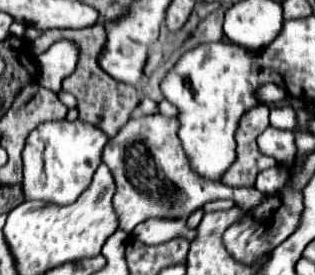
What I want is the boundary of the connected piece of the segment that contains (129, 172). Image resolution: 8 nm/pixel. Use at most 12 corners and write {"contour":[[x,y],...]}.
{"contour":[[130,118],[104,146],[120,228],[266,194],[198,176],[178,120]]}

